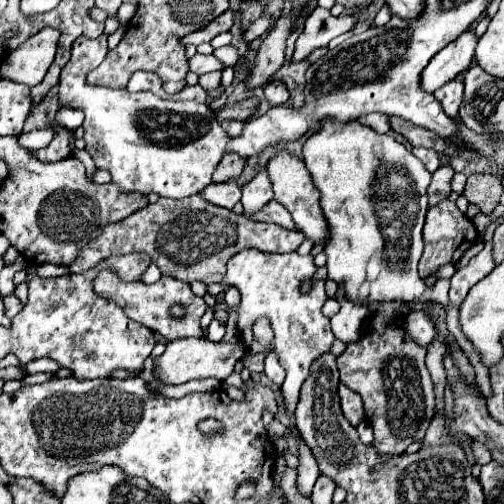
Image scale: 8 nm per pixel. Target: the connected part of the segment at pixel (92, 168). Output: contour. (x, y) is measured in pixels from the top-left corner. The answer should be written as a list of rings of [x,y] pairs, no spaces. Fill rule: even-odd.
[[[72,137],[70,140],[70,150],[71,154],[74,157],[78,157],[82,163],[84,163],[84,167],[86,167],[86,171],[88,171],[88,181],[94,181],[94,173],[96,173],[96,165],[94,165],[94,161],[92,161],[92,157],[88,155],[88,151],[76,151],[74,147],[75,137]]]

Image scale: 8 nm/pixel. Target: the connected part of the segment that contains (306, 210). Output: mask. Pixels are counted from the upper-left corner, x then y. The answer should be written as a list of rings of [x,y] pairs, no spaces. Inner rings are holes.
[[[278,153],[270,163],[268,163],[268,177],[270,177],[270,183],[274,187],[274,199],[278,203],[282,203],[290,215],[294,217],[294,223],[296,227],[308,237],[312,239],[314,243],[326,243],[326,237],[328,237],[328,225],[326,225],[326,219],[320,211],[320,205],[318,205],[318,197],[320,193],[314,189],[312,185],[312,179],[310,179],[310,173],[304,165],[304,161],[300,161],[298,157],[292,157],[292,153]]]

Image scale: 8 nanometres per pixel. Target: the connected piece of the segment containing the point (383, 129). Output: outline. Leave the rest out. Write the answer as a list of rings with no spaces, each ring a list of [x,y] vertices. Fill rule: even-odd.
[[[370,113],[366,117],[360,119],[362,125],[368,125],[370,129],[376,129],[376,133],[388,133],[390,131],[390,125],[386,123],[388,115],[382,115],[382,113]]]

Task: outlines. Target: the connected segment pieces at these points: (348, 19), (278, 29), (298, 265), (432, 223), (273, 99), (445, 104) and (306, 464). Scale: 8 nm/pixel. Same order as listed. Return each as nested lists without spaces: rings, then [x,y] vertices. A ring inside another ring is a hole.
[[[316,7],[316,11],[312,11],[304,23],[304,31],[296,39],[292,63],[304,61],[314,49],[328,47],[328,41],[332,41],[334,37],[338,37],[346,31],[352,31],[352,27],[356,25],[356,19],[358,19],[358,15],[332,17],[328,9]]]
[[[294,13],[282,15],[270,31],[264,35],[258,53],[256,53],[256,63],[246,75],[246,87],[262,87],[266,85],[272,75],[284,65],[284,53],[286,53],[286,39],[288,35],[296,29],[296,17]]]
[[[244,249],[244,251],[240,251],[238,255],[234,255],[228,261],[228,271],[226,271],[226,277],[224,277],[224,285],[228,283],[228,285],[236,287],[240,291],[240,295],[242,295],[242,301],[238,305],[236,327],[238,327],[238,337],[246,345],[246,351],[248,353],[260,353],[264,349],[252,337],[252,325],[254,325],[254,321],[258,317],[268,317],[270,323],[272,323],[272,329],[276,333],[276,337],[274,337],[274,353],[278,355],[278,361],[280,361],[280,365],[286,371],[286,381],[282,385],[282,395],[284,395],[284,407],[286,407],[288,417],[290,417],[290,425],[288,427],[296,427],[296,423],[294,423],[296,401],[300,397],[302,383],[308,379],[312,361],[316,361],[316,357],[322,357],[324,353],[328,353],[332,349],[332,343],[334,343],[334,335],[330,331],[330,319],[322,315],[322,305],[328,299],[326,297],[326,291],[324,291],[324,281],[312,281],[314,273],[316,273],[316,267],[314,267],[314,261],[310,257],[300,257],[298,253],[278,255],[278,253],[260,253],[256,249]],[[302,281],[312,281],[312,285],[310,285],[310,289],[306,293],[300,293]]]
[[[444,199],[440,205],[430,207],[424,223],[424,253],[420,259],[420,275],[426,277],[432,271],[438,271],[442,265],[458,265],[458,261],[464,257],[464,253],[476,243],[478,231],[470,219],[466,219],[464,213],[458,211],[456,203],[450,199]]]
[[[270,81],[264,87],[264,95],[272,105],[284,105],[290,99],[290,93],[282,81]]]
[[[454,79],[454,81],[448,81],[442,89],[434,91],[434,97],[442,105],[444,113],[448,117],[452,117],[452,119],[458,115],[458,107],[462,103],[462,89],[464,89],[462,81],[460,79]]]
[[[296,437],[298,441],[298,477],[296,477],[296,485],[300,495],[310,495],[312,493],[312,485],[316,483],[320,471],[318,471],[318,463],[312,457],[312,451],[308,449],[308,445],[304,445],[302,437]]]

